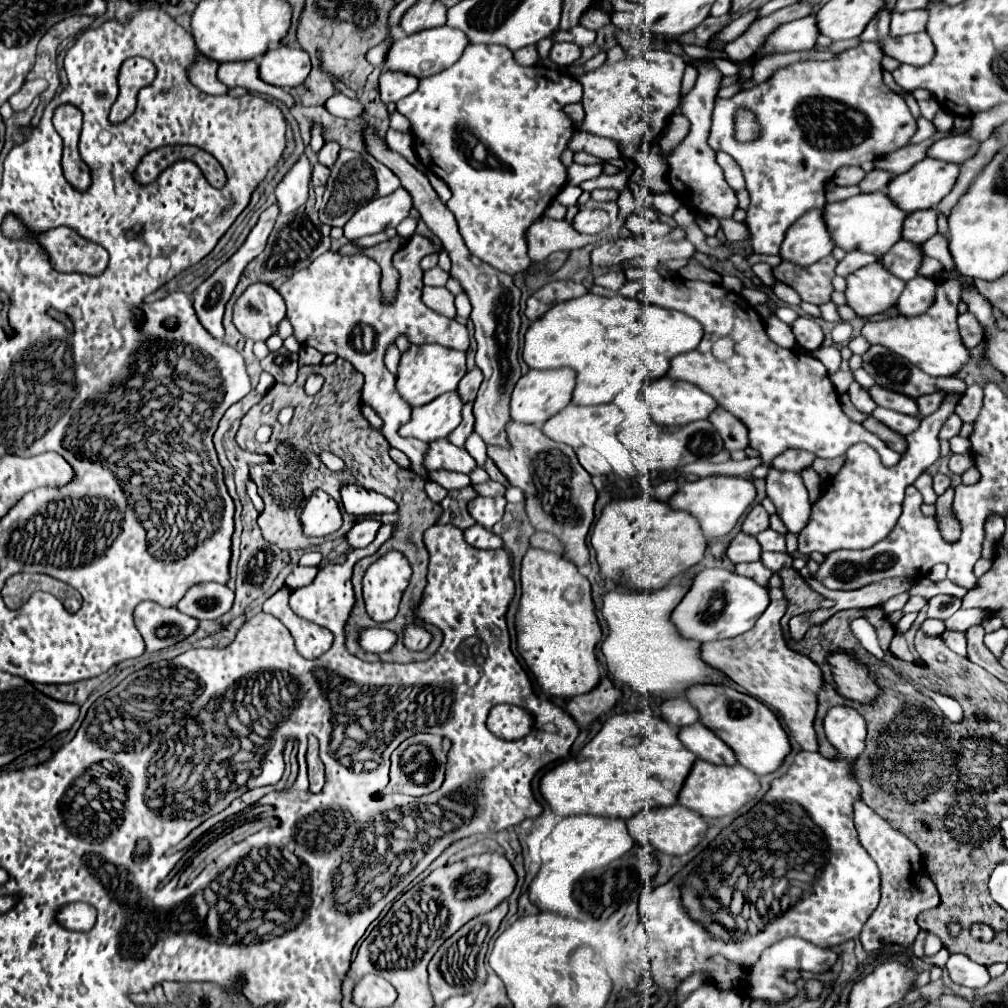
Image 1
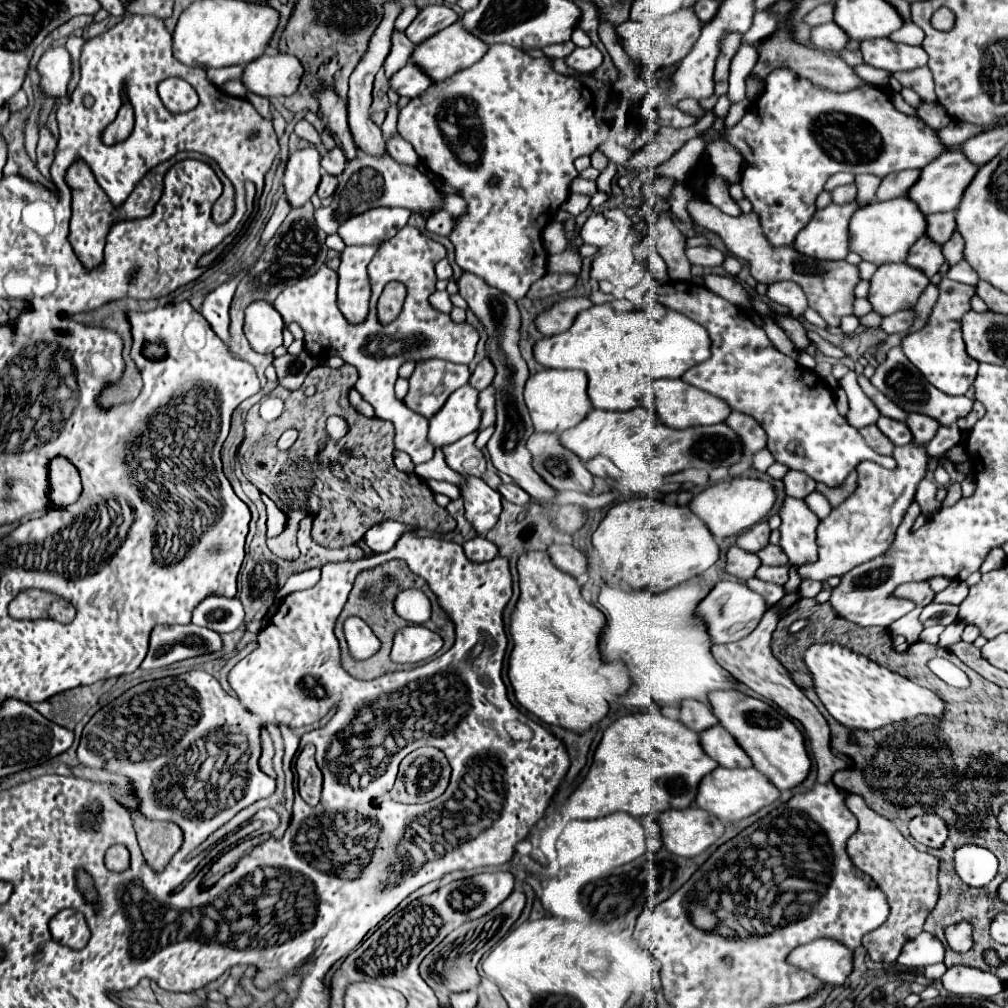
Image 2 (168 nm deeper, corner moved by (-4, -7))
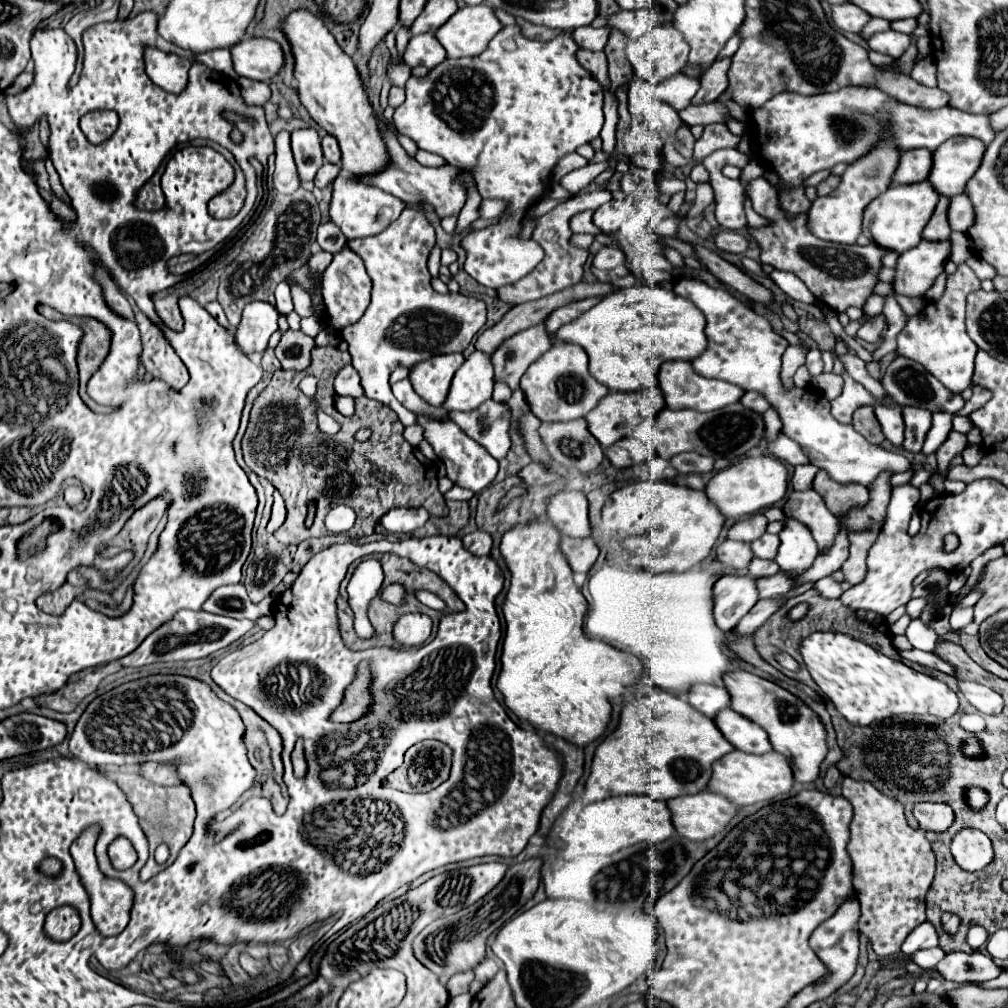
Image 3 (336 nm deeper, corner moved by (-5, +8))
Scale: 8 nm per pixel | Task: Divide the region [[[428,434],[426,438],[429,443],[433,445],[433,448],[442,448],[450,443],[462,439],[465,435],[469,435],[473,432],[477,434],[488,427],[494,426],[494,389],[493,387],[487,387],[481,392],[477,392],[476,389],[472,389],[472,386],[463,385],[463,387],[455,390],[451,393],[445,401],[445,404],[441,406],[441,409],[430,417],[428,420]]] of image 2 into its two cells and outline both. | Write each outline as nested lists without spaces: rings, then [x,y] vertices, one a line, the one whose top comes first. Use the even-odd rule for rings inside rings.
[[[468,384],[449,395],[441,409],[428,420],[426,438],[433,448],[445,447],[476,432],[481,418],[478,396],[479,392]]]
[[[487,387],[483,391],[479,392],[477,408],[479,408],[481,418],[479,427],[476,430],[478,434],[488,427],[494,426],[494,389],[493,387]]]

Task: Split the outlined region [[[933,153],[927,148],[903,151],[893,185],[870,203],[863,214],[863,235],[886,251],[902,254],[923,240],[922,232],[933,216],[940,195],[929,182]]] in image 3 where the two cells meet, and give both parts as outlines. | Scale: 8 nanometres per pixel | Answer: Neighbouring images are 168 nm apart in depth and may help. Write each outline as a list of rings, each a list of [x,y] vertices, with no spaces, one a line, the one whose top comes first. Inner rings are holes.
[[[927,148],[903,151],[893,176],[893,185],[912,184],[928,180],[933,166],[933,153]]]
[[[929,182],[890,185],[890,188],[870,203],[863,214],[863,235],[886,251],[902,254],[923,240],[922,232],[933,216],[940,195]]]

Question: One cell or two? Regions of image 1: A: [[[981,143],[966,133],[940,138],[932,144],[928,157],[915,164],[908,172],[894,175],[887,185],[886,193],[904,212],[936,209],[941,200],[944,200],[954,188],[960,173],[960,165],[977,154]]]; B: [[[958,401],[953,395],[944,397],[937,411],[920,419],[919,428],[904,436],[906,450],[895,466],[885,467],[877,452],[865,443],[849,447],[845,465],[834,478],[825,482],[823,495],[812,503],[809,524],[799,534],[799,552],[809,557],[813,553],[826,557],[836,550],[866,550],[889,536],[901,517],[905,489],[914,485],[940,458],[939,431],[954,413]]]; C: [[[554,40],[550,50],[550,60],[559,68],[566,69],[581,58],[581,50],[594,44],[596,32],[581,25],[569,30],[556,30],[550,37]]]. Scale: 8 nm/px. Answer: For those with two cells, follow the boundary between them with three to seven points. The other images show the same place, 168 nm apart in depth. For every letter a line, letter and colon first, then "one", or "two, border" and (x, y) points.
A: two, border (928, 157), (942, 159), (959, 165)
B: one
C: two, border (554, 42), (574, 42), (581, 49)

